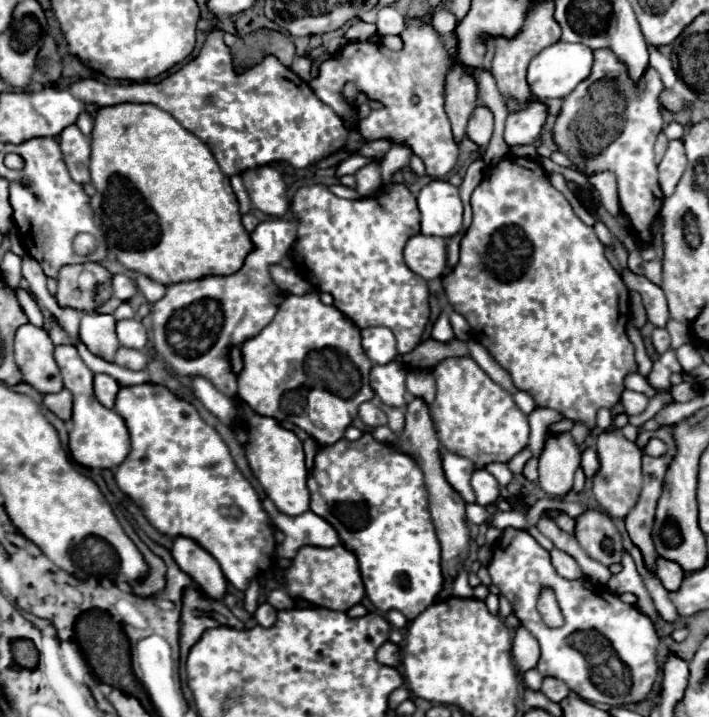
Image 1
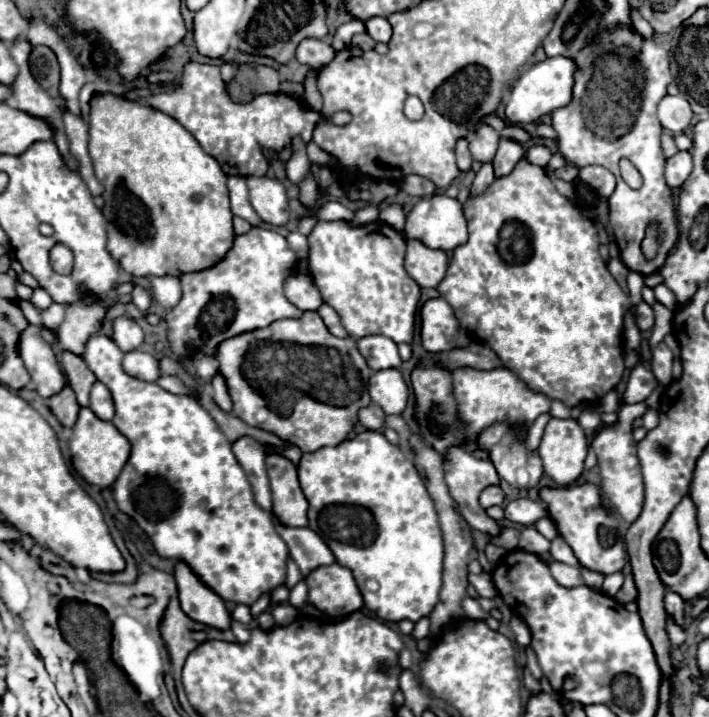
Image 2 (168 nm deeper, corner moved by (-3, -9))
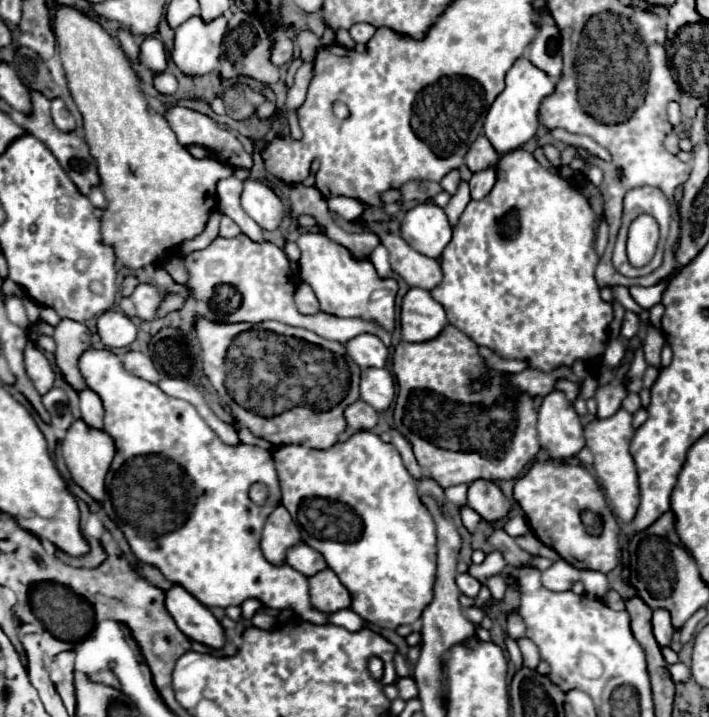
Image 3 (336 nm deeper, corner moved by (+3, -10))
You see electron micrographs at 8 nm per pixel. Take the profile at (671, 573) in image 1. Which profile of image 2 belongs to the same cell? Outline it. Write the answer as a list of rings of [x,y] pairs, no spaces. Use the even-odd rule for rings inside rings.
[[[666,592],[666,596],[664,596],[664,606],[666,606],[666,612],[668,612],[668,616],[678,624],[678,626],[684,626],[684,606],[686,606],[686,602],[678,596],[678,594],[674,594],[674,592]]]

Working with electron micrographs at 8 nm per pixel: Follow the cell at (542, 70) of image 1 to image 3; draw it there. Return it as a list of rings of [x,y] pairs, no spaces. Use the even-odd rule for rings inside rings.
[[[520,57],[512,65],[512,69],[506,75],[506,89],[492,103],[492,107],[486,115],[486,123],[484,123],[484,135],[490,139],[490,143],[494,145],[494,149],[498,153],[510,153],[534,137],[536,127],[538,127],[540,103],[542,103],[542,99],[552,95],[554,89],[556,89],[556,85],[546,75],[546,71],[538,69],[526,57]]]

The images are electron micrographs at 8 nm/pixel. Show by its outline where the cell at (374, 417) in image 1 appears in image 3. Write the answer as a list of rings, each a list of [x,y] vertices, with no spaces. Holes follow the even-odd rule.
[[[362,399],[352,403],[344,411],[344,417],[348,421],[348,427],[354,431],[368,431],[368,429],[374,429],[378,423],[378,413],[374,411],[374,407],[364,403]]]

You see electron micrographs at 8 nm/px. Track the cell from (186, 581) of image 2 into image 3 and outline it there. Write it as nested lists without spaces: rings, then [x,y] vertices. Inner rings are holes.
[[[172,585],[166,591],[166,609],[186,637],[214,649],[220,649],[224,645],[226,637],[220,621],[182,585]]]

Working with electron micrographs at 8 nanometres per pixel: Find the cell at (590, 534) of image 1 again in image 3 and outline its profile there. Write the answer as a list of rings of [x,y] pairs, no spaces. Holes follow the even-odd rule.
[[[534,463],[532,469],[516,481],[514,499],[520,503],[528,527],[538,539],[556,549],[564,561],[578,569],[610,573],[618,565],[618,523],[606,505],[598,481],[580,465],[570,463]]]

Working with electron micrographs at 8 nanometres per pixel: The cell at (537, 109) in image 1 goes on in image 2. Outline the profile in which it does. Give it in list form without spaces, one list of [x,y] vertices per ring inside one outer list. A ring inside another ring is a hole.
[[[500,140],[500,148],[492,160],[494,166],[494,176],[502,178],[504,174],[510,174],[514,170],[514,166],[520,162],[520,158],[524,156],[524,150],[518,142],[514,140]]]

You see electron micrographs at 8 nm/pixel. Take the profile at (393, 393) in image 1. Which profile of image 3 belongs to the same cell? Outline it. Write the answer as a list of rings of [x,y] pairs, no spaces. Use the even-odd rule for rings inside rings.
[[[364,369],[360,381],[360,397],[376,411],[386,411],[396,397],[392,373],[388,369]]]

